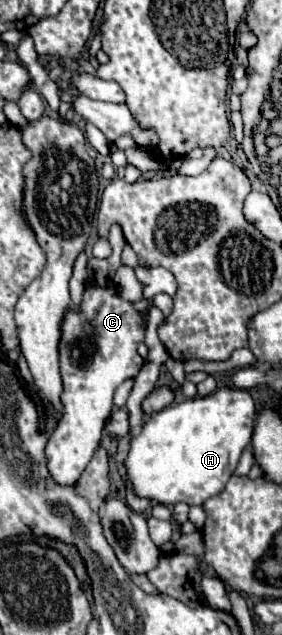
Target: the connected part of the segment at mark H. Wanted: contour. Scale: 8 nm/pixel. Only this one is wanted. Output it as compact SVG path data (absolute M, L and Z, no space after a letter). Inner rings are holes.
M225 386L209 396L195 396L151 414L151 418L143 424L141 434L131 440L131 450L125 460L133 490L137 496L151 498L165 506L173 506L177 502L185 502L189 506L203 504L207 498L219 494L225 488L225 482L233 476L243 450L253 438L253 426L255 402L249 390L237 390L235 386Z

